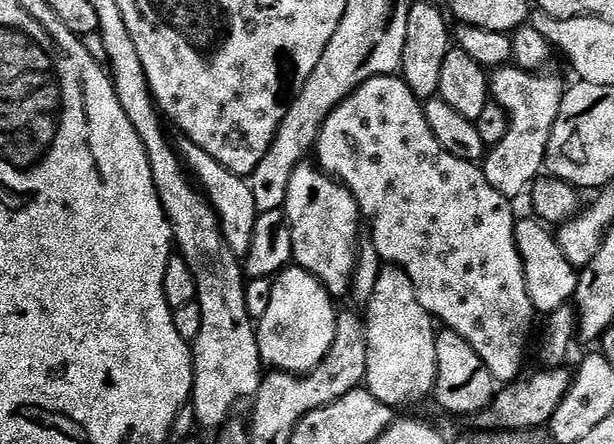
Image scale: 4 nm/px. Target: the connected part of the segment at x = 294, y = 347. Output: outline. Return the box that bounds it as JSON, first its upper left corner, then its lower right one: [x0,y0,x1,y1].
[256,265,337,375]

